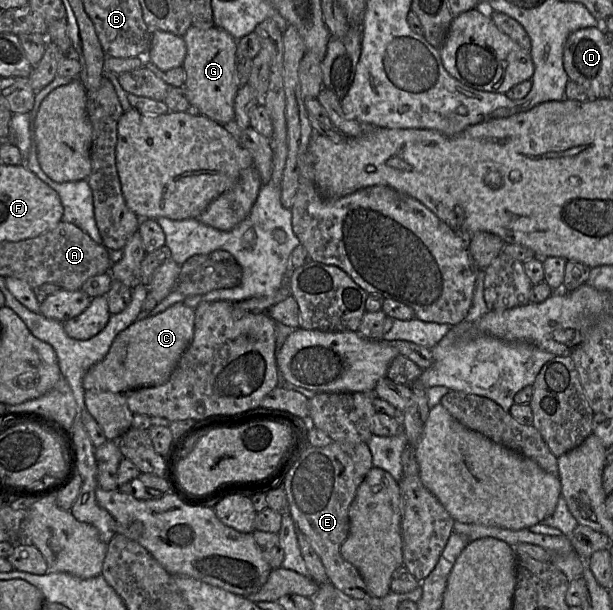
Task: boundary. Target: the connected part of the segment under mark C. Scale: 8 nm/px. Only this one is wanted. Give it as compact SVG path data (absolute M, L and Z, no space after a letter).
M178 302L154 316L137 319L116 336L106 356L87 371L82 381L84 389L126 393L166 383L193 339L194 326L195 309L183 302Z

